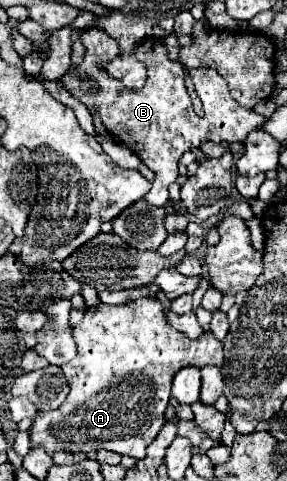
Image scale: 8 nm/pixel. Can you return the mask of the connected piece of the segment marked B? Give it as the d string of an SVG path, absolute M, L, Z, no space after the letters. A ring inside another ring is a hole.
M88 29L82 31L82 43L86 47L84 63L82 67L66 73L62 77L62 83L76 99L80 99L90 109L90 113L98 111L104 127L114 137L118 137L130 151L134 151L144 165L148 165L156 173L150 191L144 196L144 199L150 201L150 205L154 207L162 207L169 200L168 189L178 177L178 161L182 153L200 147L206 141L244 143L250 131L262 129L262 125L268 121L266 117L240 107L230 97L226 81L214 69L194 69L194 87L206 113L204 117L198 117L186 93L186 85L184 85L186 71L178 61L168 59L166 47L156 37L142 41L134 53L146 65L148 71L146 85L138 91L124 89L120 81L108 77L104 71L98 69L98 63L118 57L118 43L112 37L106 37L106 33L98 29ZM80 77L94 77L94 83L98 83L100 89L90 91Z

